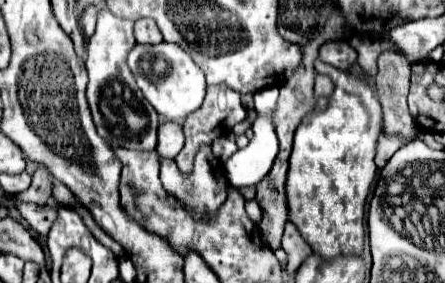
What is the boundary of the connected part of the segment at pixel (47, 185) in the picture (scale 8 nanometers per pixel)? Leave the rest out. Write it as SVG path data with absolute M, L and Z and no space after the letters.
M39 166L33 174L31 186L25 192L21 192L17 198L25 202L35 202L35 204L47 204L51 198L51 180L53 176L43 166Z

